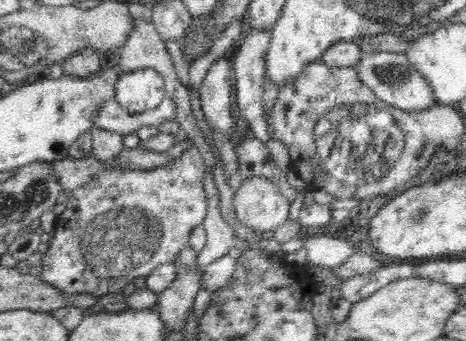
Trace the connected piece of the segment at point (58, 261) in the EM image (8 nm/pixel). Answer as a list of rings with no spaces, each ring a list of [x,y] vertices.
[[[196,146],[186,150],[186,153],[179,158],[175,158],[166,167],[154,167],[153,170],[120,170],[110,169],[106,173],[102,173],[100,177],[94,178],[88,185],[80,187],[80,189],[72,190],[70,193],[69,202],[66,205],[63,213],[56,217],[54,224],[54,235],[49,241],[49,248],[43,257],[39,278],[52,287],[57,287],[64,295],[82,295],[90,293],[92,296],[105,296],[111,293],[121,292],[122,287],[131,287],[133,280],[139,276],[150,275],[158,264],[177,263],[179,261],[178,253],[189,243],[191,231],[203,223],[206,217],[206,209],[208,209],[208,201],[206,200],[206,192],[202,182],[204,179],[204,158]]]

